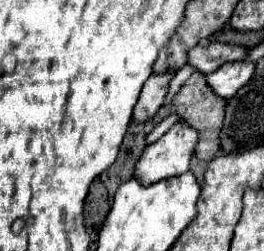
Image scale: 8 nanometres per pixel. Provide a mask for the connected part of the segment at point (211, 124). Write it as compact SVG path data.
M201 72L191 74L189 80L181 86L179 94L173 98L173 102L159 109L153 118L153 126L159 124L167 114L179 116L181 122L185 122L187 126L191 126L191 128L195 128L199 132L199 142L197 142L197 150L195 150L195 156L199 160L209 162L209 160L215 158L215 152L219 150L219 132L221 132L223 118L225 118L225 100L213 94L213 90L207 86L207 82L205 82Z

